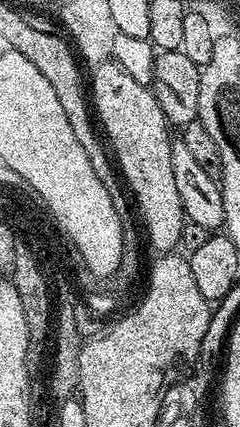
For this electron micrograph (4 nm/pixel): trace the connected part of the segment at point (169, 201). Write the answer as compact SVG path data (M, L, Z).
M96 64L92 72L95 73L89 76L89 100L101 125L102 135L113 153L114 163L137 205L137 216L146 243L148 240L156 248L156 253L170 253L179 248L181 230L185 223L181 194L177 194L177 182L173 178L172 129L154 91L148 85L137 82L137 78L125 74L119 64Z

